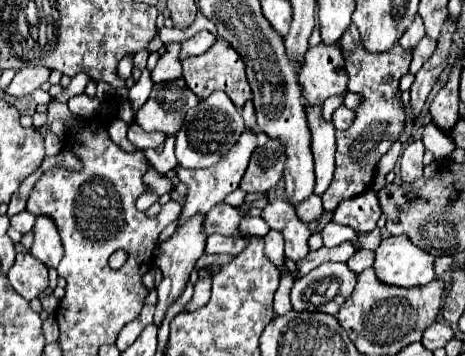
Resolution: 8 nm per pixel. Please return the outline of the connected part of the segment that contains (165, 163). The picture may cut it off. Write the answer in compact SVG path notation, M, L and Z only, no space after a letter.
M166 136L162 154L158 154L156 150L146 150L146 158L154 164L154 168L160 174L166 174L168 170L172 170L178 164L176 162L176 156L174 156L174 136Z

